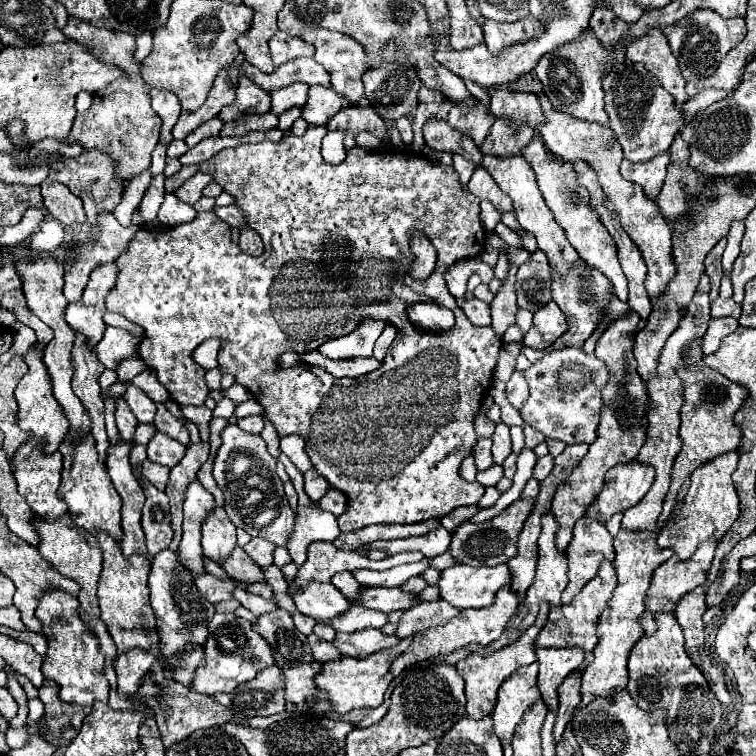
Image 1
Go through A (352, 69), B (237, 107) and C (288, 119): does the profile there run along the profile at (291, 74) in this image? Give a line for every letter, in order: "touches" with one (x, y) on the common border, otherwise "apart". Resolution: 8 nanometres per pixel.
A: touches (324, 68)
B: touches (253, 80)
C: apart

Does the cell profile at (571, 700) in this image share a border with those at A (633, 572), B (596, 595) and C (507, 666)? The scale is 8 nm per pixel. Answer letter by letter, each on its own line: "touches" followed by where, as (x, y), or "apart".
A: touches (580, 690)
B: apart
C: apart

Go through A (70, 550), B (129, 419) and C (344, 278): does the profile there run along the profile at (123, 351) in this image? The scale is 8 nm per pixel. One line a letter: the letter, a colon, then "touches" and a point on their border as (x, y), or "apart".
A: apart
B: apart
C: touches (138, 345)

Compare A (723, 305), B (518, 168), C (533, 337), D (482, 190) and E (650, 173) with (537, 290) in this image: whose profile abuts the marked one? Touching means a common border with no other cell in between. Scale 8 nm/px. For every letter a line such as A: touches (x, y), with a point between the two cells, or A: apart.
A: apart
B: touches (545, 255)
C: touches (542, 306)
D: apart
E: apart

